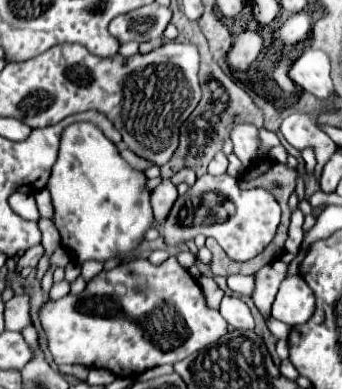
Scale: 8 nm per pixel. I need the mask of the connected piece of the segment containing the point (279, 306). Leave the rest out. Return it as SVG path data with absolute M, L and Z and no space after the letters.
M299 274L285 278L275 296L271 316L289 326L297 326L305 324L313 316L313 312L315 312L315 296L307 286L307 282Z

